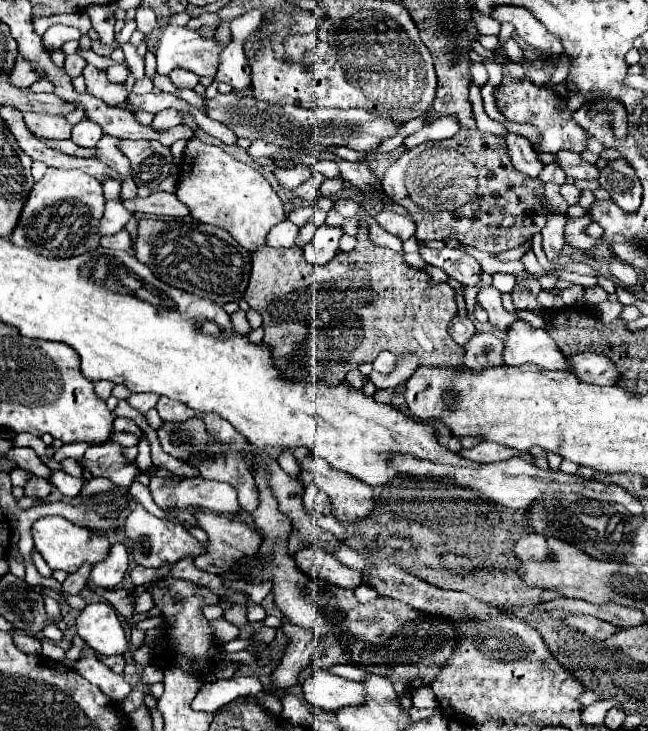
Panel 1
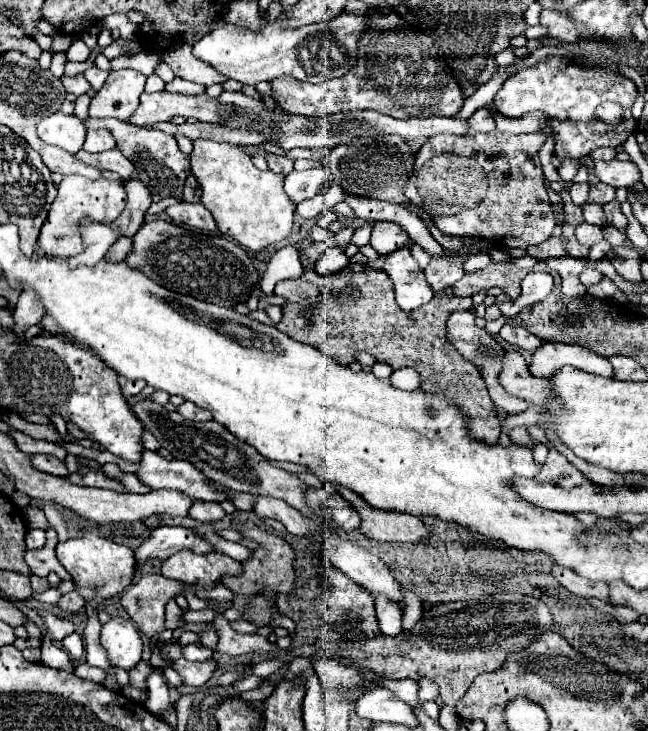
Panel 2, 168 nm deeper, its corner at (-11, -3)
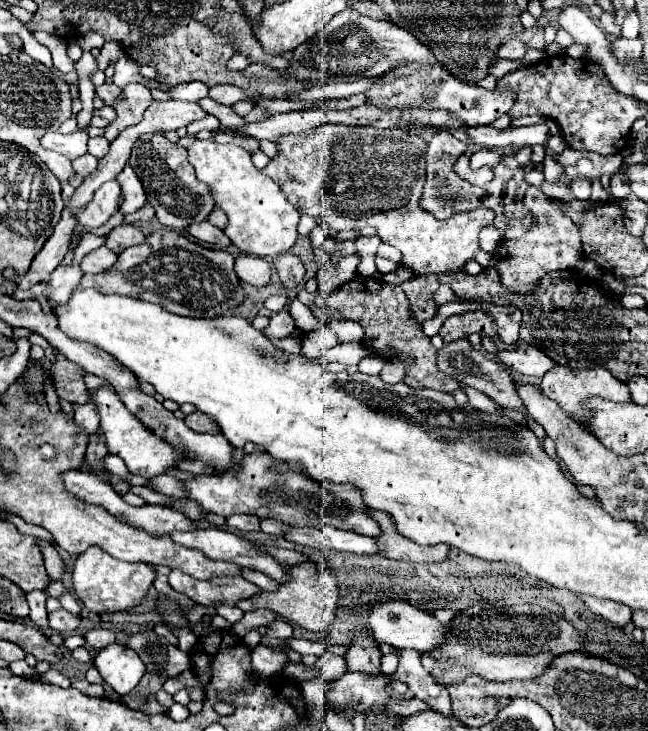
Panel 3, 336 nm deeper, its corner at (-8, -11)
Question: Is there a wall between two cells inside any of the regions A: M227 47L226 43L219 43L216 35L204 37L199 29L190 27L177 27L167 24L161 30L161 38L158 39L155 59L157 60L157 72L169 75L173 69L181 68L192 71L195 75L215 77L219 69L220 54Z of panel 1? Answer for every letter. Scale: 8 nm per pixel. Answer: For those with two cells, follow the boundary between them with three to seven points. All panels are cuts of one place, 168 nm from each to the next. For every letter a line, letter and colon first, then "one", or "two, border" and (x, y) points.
A: one

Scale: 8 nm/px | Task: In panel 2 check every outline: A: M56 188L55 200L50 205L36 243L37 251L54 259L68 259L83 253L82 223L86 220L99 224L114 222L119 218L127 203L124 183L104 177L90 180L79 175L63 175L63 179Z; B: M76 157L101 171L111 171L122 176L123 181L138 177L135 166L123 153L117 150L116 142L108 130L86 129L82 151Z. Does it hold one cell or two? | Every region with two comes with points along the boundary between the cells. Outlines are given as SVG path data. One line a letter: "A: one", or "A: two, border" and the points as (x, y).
A: one
B: two, border (115, 147), (98, 152), (89, 152), (83, 149)

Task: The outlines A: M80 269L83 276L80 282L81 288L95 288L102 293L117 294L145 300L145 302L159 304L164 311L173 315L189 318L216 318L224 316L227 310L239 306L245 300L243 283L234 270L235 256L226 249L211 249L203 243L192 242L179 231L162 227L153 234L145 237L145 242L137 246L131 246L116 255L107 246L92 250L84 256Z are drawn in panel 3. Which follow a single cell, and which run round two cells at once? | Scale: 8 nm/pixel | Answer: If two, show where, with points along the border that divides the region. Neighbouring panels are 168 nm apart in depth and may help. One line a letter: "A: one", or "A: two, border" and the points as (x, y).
A: two, border (118, 255), (115, 261), (105, 270), (83, 274)

